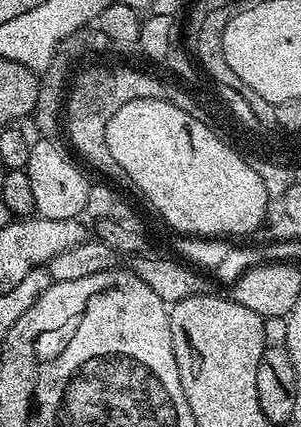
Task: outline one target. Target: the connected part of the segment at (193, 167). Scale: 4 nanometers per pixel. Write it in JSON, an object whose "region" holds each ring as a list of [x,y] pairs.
{"region":[[[168,98],[164,99],[136,99],[127,101],[115,112],[115,117],[107,121],[107,149],[111,149],[111,157],[119,161],[122,176],[130,179],[139,190],[145,194],[145,199],[165,218],[165,223],[169,227],[174,227],[174,232],[182,235],[207,235],[210,237],[222,237],[221,235],[249,235],[253,230],[260,228],[265,222],[265,214],[268,213],[267,189],[264,187],[263,179],[259,177],[249,159],[245,160],[240,150],[234,149],[214,128],[208,127],[203,121],[192,116],[189,109],[176,107],[169,103]]]}

